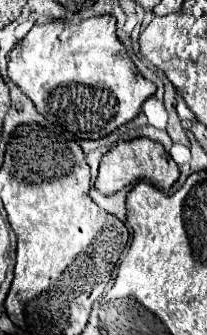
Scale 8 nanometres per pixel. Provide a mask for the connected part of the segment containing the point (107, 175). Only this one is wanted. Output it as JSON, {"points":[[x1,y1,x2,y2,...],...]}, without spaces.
{"points":[[134,138,128,142,120,142,116,148,112,148,100,162,96,190,100,194,110,196,110,194,116,194,118,190,122,190,124,186,140,182,140,180,146,180,160,190,172,188,172,184,178,180,178,166,172,164,170,154,150,138]]}

